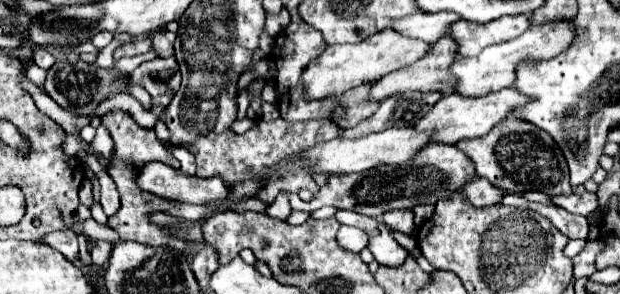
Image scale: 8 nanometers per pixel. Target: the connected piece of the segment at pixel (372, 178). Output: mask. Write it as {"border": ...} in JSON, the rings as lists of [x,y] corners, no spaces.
{"border":[[[430,143],[422,153],[416,153],[406,165],[380,165],[362,173],[352,175],[332,175],[328,183],[314,195],[310,203],[304,203],[298,194],[288,193],[290,205],[296,211],[316,211],[324,205],[332,205],[336,209],[356,209],[360,203],[382,203],[394,197],[412,197],[420,203],[436,203],[440,199],[450,197],[454,191],[460,191],[462,185],[476,177],[472,161],[460,153],[454,145]]]}

